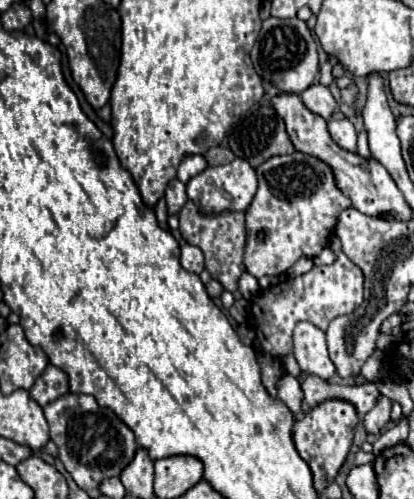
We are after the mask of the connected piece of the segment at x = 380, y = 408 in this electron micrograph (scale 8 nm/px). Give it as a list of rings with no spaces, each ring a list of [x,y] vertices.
[[[382,396],[378,400],[378,404],[364,416],[362,424],[364,424],[364,428],[366,428],[368,434],[378,436],[380,430],[390,422],[390,406],[392,406],[392,402],[386,396]]]

